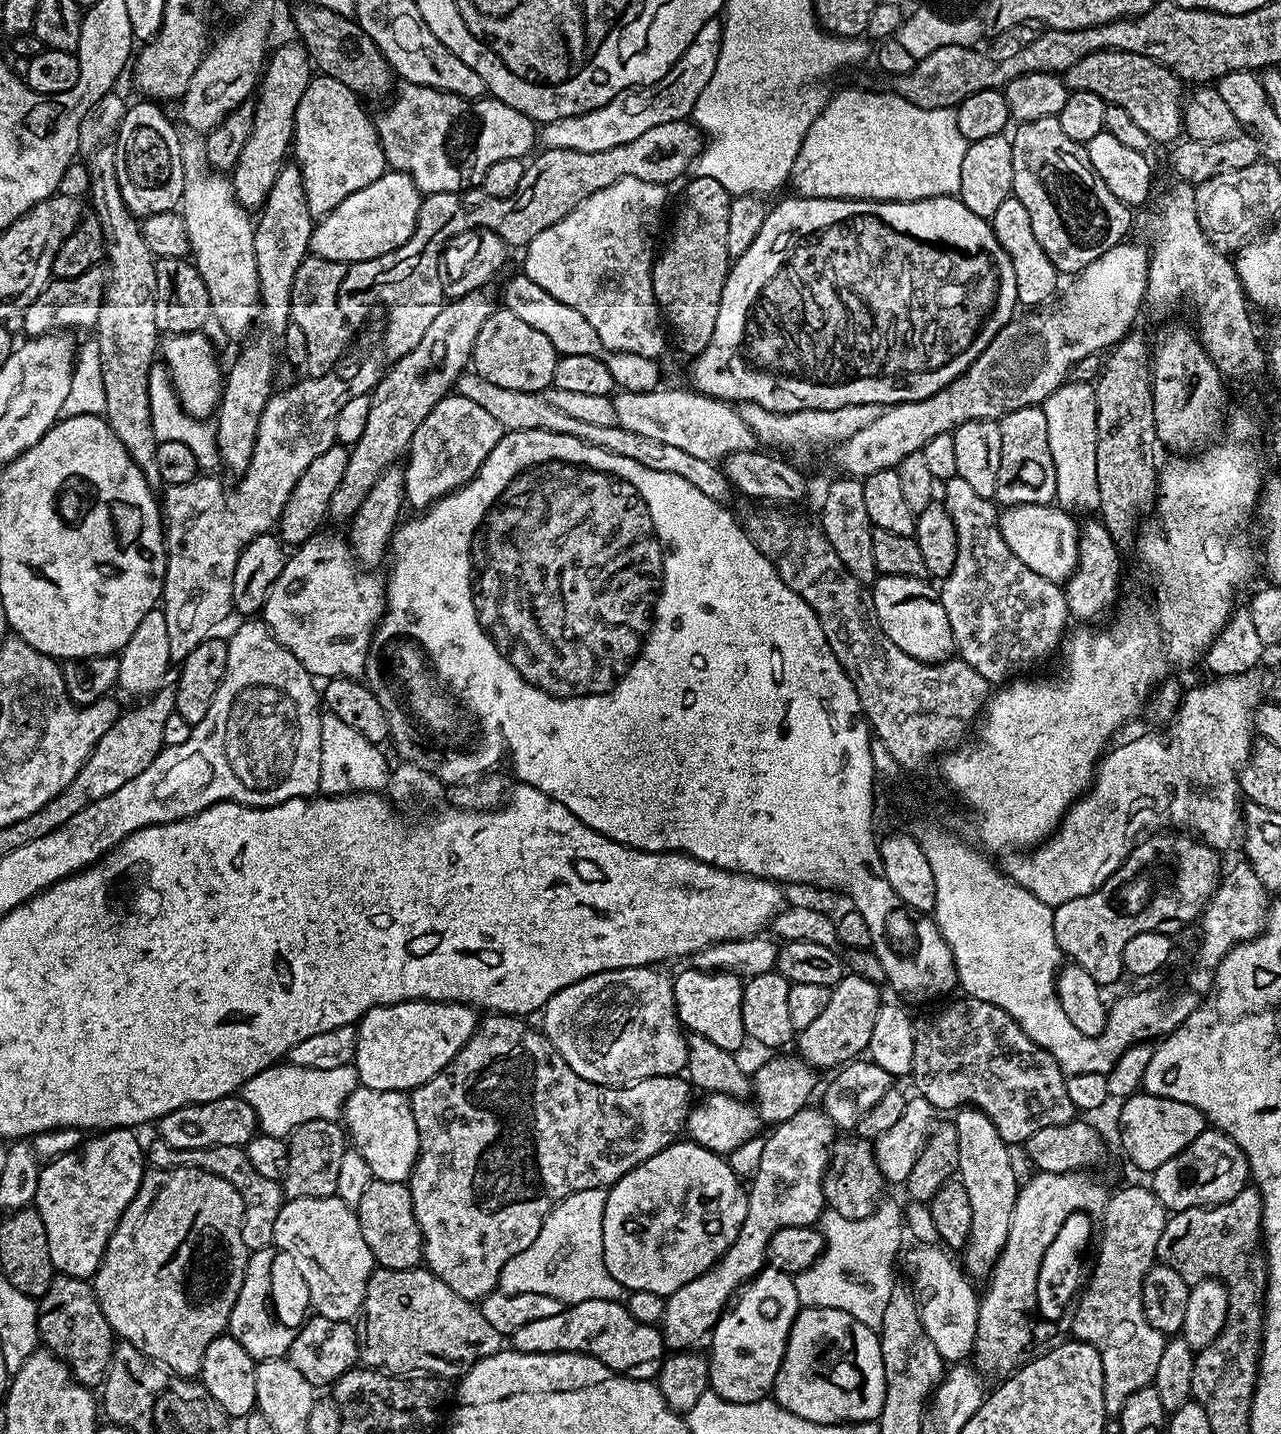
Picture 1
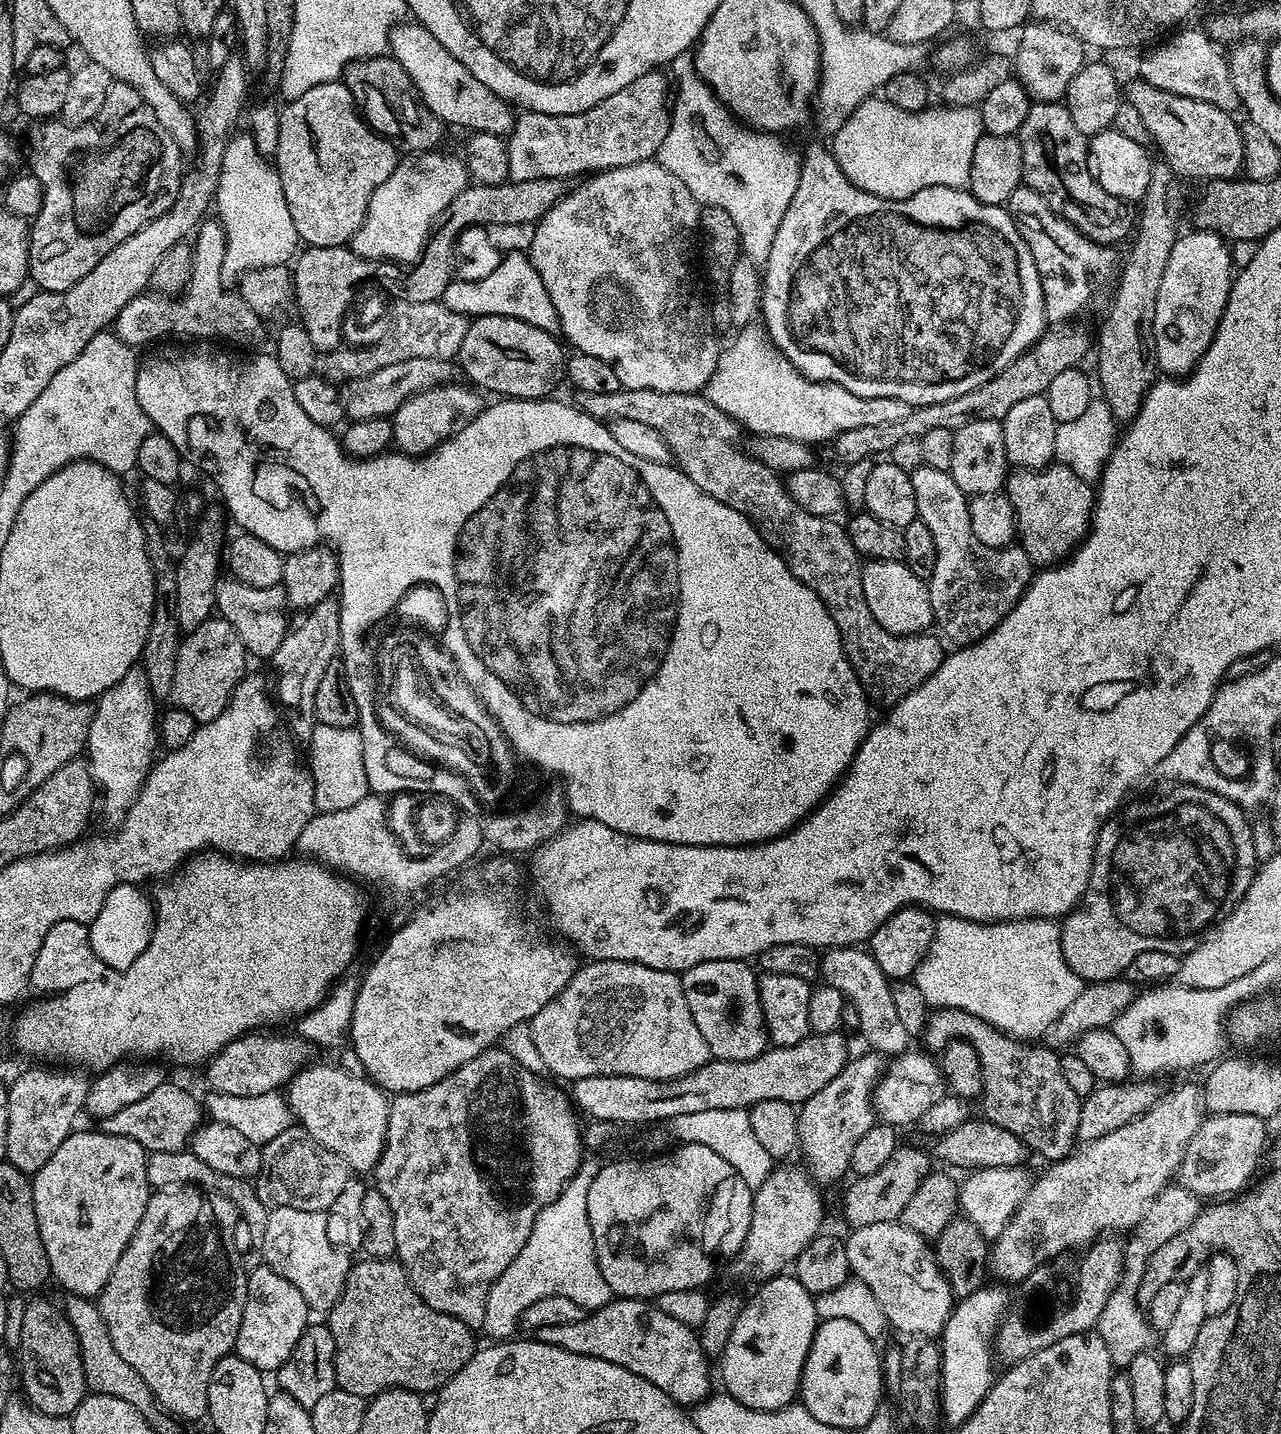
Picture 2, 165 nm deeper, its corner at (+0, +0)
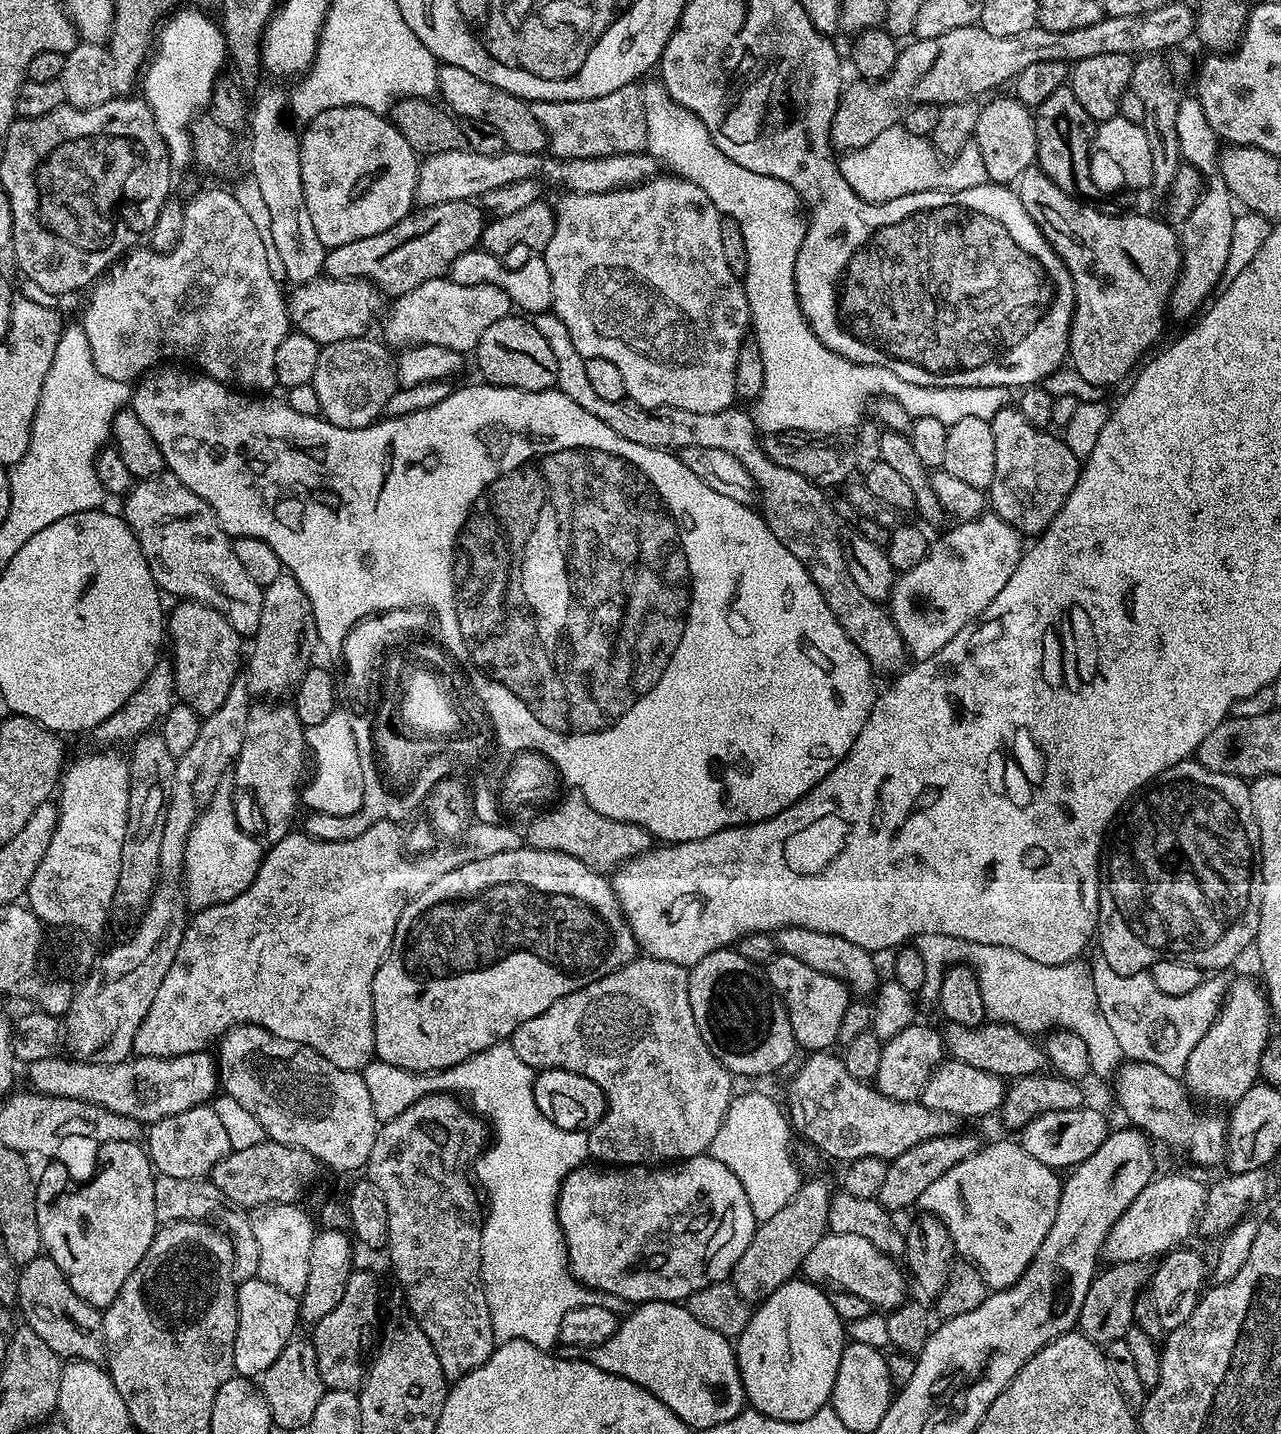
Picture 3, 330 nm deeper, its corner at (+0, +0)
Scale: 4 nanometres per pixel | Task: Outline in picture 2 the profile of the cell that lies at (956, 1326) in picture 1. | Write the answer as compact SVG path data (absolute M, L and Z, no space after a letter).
M899 1221L853 1229L845 1239L851 1273L873 1291L889 1325L904 1336L941 1335L956 1297L932 1253L929 1241Z

